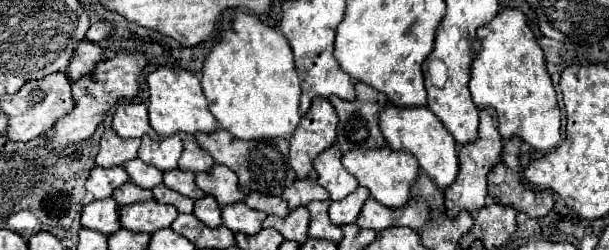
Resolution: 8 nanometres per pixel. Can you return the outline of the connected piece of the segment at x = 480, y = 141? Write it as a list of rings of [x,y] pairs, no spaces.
[[[492,107],[480,109],[480,127],[478,127],[478,139],[472,143],[466,143],[460,147],[458,161],[460,161],[460,173],[456,181],[444,191],[444,205],[446,205],[446,215],[456,217],[462,209],[474,213],[484,207],[486,203],[486,175],[496,165],[502,153],[502,137],[498,133],[498,117]]]

